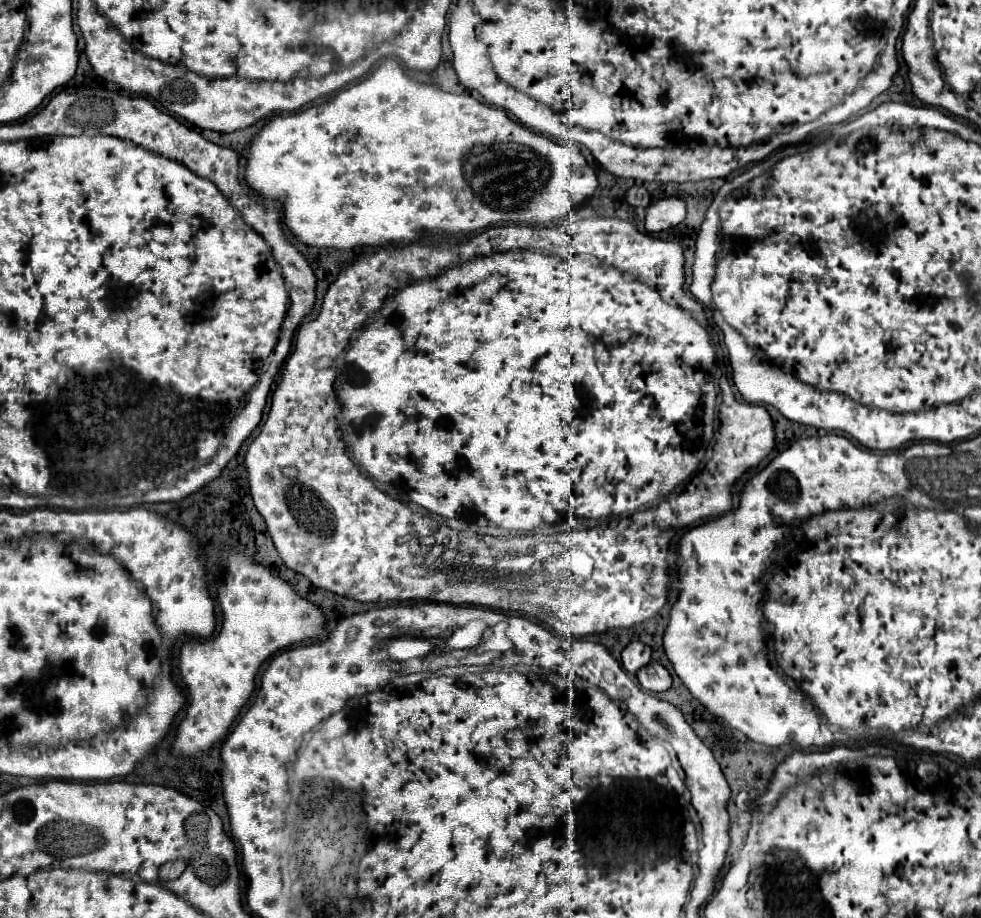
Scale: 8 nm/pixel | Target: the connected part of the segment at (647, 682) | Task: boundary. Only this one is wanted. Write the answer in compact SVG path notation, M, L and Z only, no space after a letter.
M650 662L648 666L644 666L642 670L636 672L636 678L644 690L656 692L656 694L666 692L672 686L672 678L660 662Z

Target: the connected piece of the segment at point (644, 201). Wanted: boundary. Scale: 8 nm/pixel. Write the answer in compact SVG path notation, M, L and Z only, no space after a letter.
M632 186L626 192L626 202L632 204L632 206L646 208L650 204L650 194L648 194L648 190L644 186Z

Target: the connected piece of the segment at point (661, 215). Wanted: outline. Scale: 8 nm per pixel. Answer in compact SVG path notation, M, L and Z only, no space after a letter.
M666 196L654 200L646 208L646 230L650 234L670 230L686 218L686 202L680 196Z

